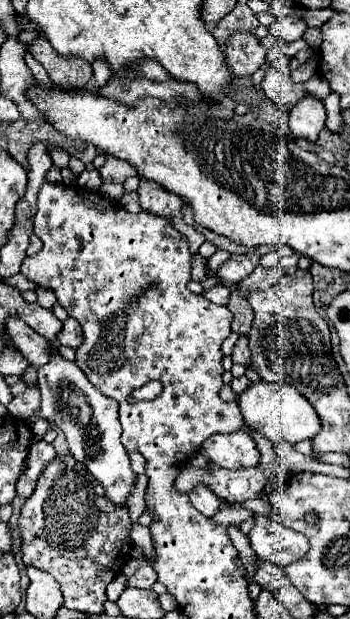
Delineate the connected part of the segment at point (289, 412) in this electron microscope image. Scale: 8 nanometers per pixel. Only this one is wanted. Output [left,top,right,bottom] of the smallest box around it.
[238,381,320,443]

